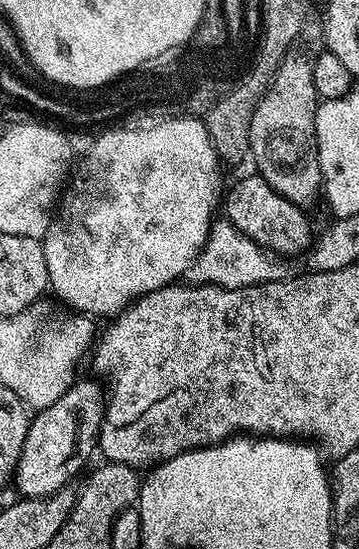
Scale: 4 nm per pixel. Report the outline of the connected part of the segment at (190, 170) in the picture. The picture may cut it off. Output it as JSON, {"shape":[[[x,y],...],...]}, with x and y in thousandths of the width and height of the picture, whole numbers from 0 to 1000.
{"shape":[[[448,211],[437,217],[443,217],[440,222],[415,222],[407,230],[326,230],[318,237],[304,237],[295,244],[276,248],[270,244],[256,253],[256,264],[231,281],[226,304],[217,306],[214,319],[209,319],[212,310],[201,319],[198,330],[167,362],[164,381],[139,403],[136,419],[114,441],[131,474],[131,495],[136,497],[136,517],[145,534],[159,534],[192,556],[184,559],[201,561],[228,574],[304,572],[301,576],[323,576],[404,536],[418,536],[454,526],[457,521],[490,515],[501,508],[493,505],[501,499],[507,505],[524,494],[546,474],[552,459],[568,452],[582,428],[582,415],[593,410],[599,392],[618,373],[616,308],[621,308],[621,297],[604,286],[604,271],[588,255],[568,220],[557,213],[549,215],[549,211]]]}

